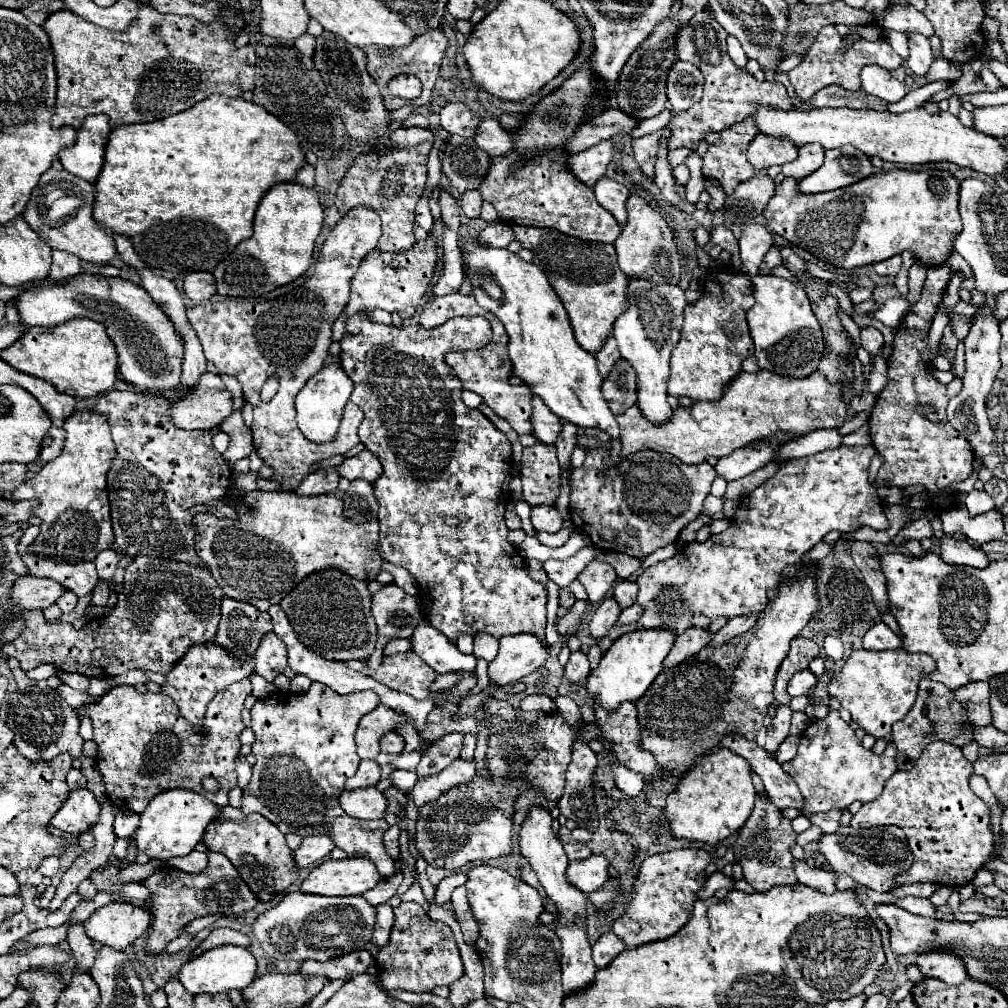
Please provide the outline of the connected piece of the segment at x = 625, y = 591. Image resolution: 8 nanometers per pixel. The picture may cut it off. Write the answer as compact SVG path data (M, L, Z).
M620 581L614 591L612 591L612 597L618 601L618 605L624 609L624 607L630 607L636 603L636 593L638 593L638 585L634 581Z

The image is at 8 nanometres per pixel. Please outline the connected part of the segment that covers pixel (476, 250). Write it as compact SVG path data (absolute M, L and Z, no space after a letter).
M464 235L462 241L462 263L466 271L466 279L472 283L472 295L476 297L478 305L494 313L506 327L506 333L510 337L508 343L508 355L514 367L514 375L518 375L526 385L534 389L536 395L542 397L542 401L548 405L552 413L556 413L560 419L576 423L578 427L600 427L610 433L612 439L618 439L618 423L614 415L610 413L610 407L606 405L606 399L600 393L602 377L598 375L596 369L596 359L592 353L584 351L574 333L572 325L568 321L568 313L558 299L556 291L550 287L548 277L540 273L540 269L530 263L520 259L516 253L508 249L498 249L480 243L476 235Z

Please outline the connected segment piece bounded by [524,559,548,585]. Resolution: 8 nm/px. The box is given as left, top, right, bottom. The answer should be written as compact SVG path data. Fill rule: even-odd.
M526 559L524 563L526 563L526 569L528 569L528 573L530 573L530 577L546 585L546 581L548 581L548 577L546 577L546 573L544 573L544 569L542 569L542 563L540 563L540 561L534 561L534 559Z

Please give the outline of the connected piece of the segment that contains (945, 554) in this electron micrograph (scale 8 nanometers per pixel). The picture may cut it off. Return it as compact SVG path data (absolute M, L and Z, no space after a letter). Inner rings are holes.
M942 533L936 535L936 537L940 537L940 549L942 549L940 557L946 563L968 565L968 567L978 567L978 569L986 569L990 565L990 559L982 549L974 549L966 541L944 537Z

